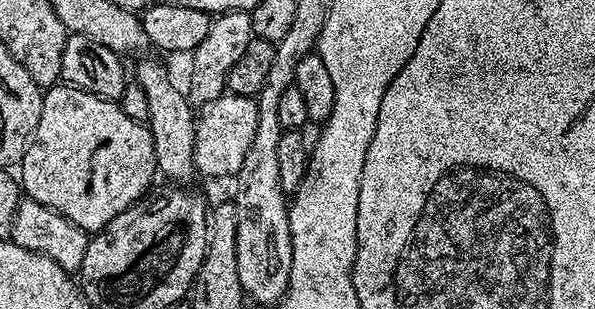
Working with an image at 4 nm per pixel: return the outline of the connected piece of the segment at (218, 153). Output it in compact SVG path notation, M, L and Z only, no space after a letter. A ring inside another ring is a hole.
M226 91L219 99L206 101L200 106L195 122L195 155L193 158L198 174L202 178L204 176L236 178L237 172L243 167L243 159L247 159L247 147L251 147L251 139L255 139L256 100Z

